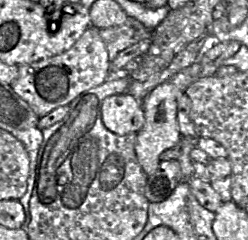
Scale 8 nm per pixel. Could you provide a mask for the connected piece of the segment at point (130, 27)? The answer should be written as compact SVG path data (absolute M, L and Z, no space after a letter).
M128 16L122 25L99 29L99 34L106 45L109 60L113 61L125 48L144 39L152 41L153 30L147 28L139 20Z

